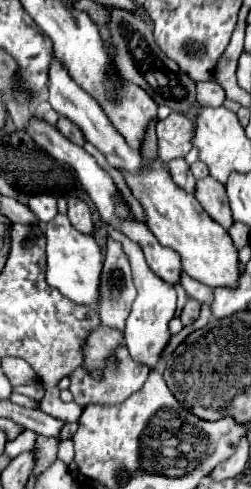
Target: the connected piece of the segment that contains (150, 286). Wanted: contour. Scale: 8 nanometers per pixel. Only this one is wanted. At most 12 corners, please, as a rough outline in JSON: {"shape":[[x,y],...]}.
{"shape":[[108,226],[132,264],[138,296],[128,352],[156,370],[170,342],[176,290],[148,268],[138,244]]}

